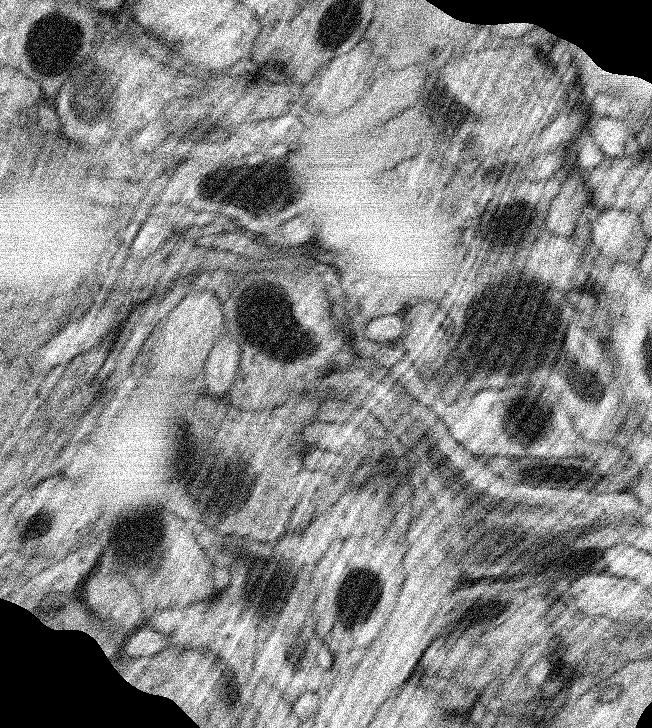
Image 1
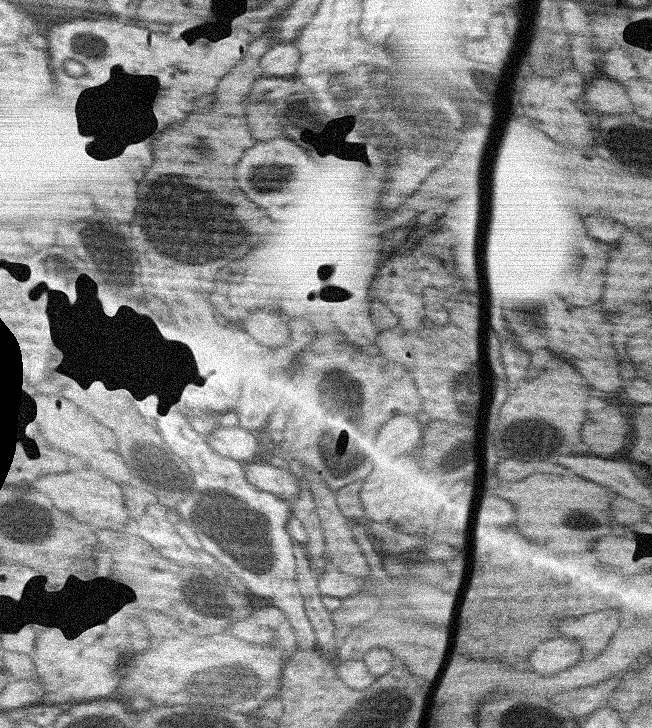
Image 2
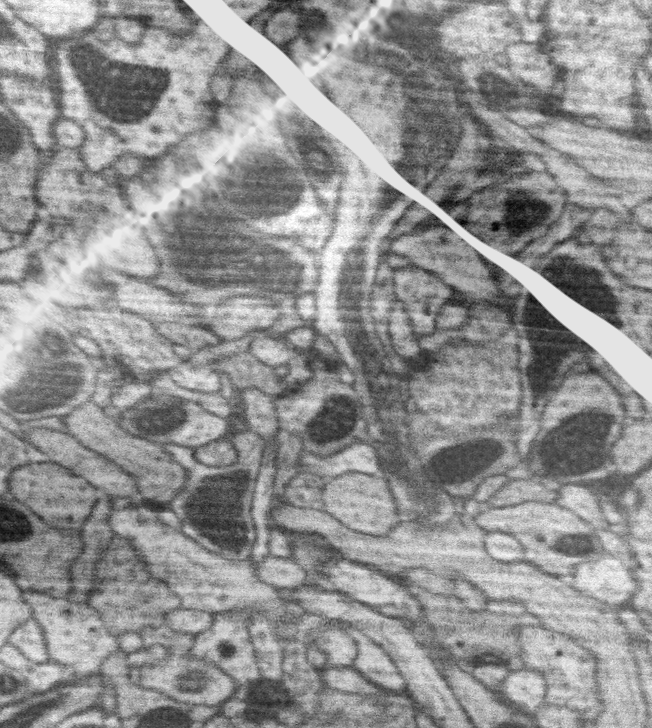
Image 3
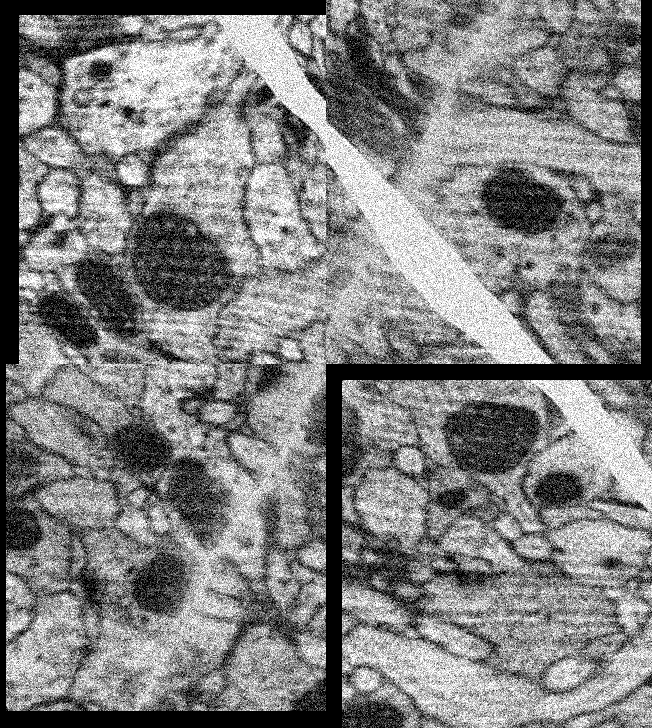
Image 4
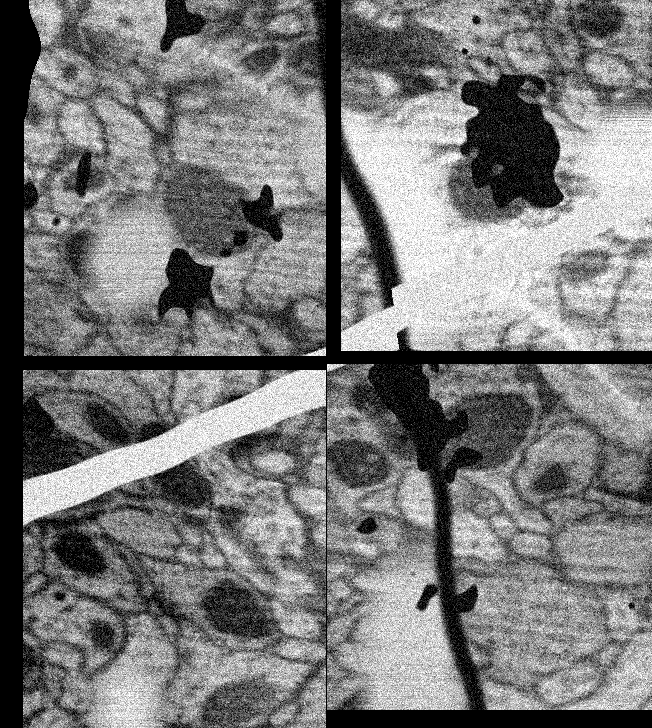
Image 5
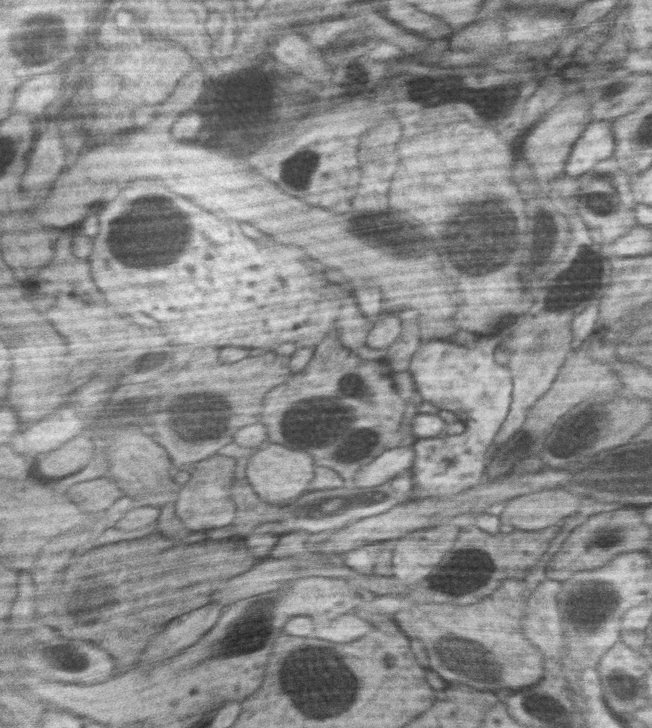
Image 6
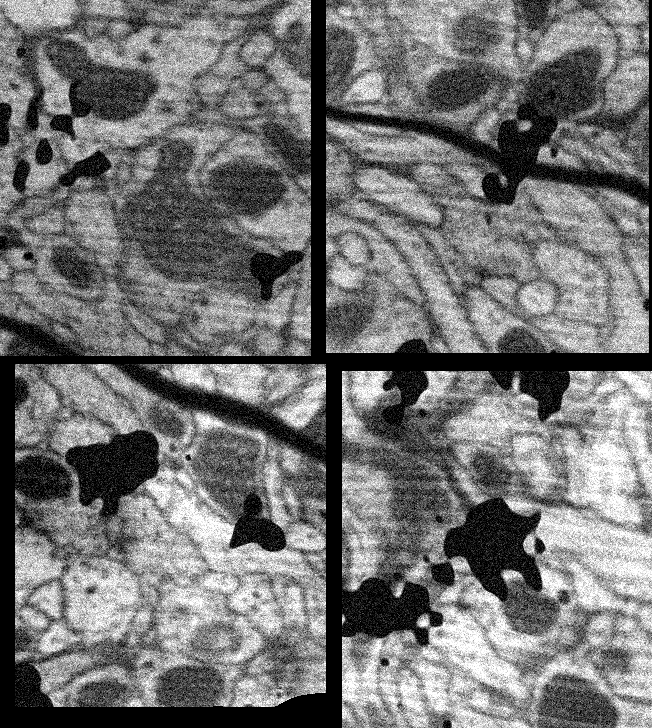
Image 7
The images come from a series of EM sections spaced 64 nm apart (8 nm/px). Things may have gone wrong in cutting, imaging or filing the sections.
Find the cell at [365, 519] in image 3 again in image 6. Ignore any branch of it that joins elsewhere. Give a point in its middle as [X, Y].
[278, 474]

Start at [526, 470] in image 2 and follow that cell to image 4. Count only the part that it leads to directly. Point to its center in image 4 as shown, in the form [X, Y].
[555, 517]

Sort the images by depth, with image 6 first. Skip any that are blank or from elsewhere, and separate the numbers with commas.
6, 5, 4, 2, 1, 7, 3

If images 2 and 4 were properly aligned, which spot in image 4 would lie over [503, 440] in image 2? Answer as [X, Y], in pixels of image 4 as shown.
[539, 487]

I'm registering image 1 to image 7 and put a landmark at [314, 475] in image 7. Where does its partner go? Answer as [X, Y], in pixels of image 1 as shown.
[209, 259]

